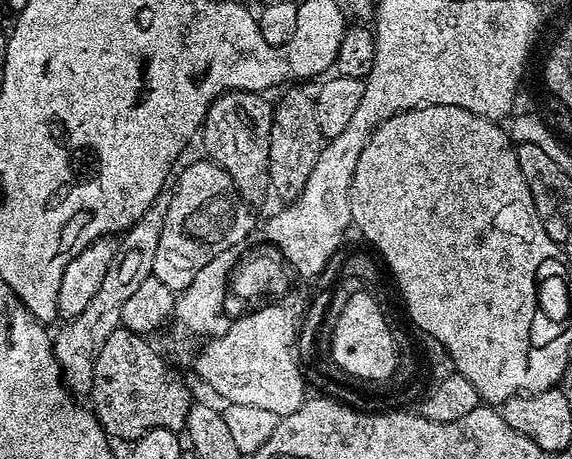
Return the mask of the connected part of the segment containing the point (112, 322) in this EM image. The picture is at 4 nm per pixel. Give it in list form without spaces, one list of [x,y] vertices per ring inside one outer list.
[[[162,193],[155,197],[151,209],[147,209],[147,213],[143,213],[143,217],[139,217],[139,221],[135,221],[135,225],[131,225],[120,236],[111,257],[111,265],[107,265],[107,274],[95,297],[91,297],[87,309],[83,309],[79,317],[62,322],[57,335],[55,331],[52,336],[53,355],[57,358],[66,384],[74,392],[88,392],[95,357],[99,357],[99,349],[103,349],[107,337],[111,337],[111,333],[115,333],[121,326],[123,305],[127,305],[127,300],[139,290],[139,285],[143,285],[143,281],[147,281],[147,277],[153,273],[155,249],[159,249],[159,233],[163,233],[163,217],[167,217],[168,204],[168,194]]]

